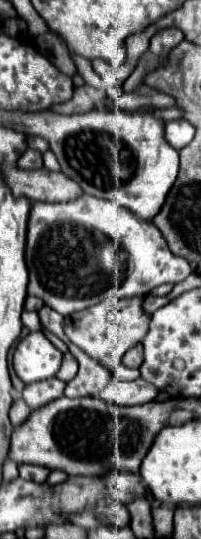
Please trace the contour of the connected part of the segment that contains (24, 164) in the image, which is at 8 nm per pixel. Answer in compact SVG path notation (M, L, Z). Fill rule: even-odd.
M27 149L27 151L19 157L17 167L19 167L19 169L25 169L25 171L31 171L31 169L39 169L39 167L43 167L41 153L39 153L39 151L33 151L33 149Z

